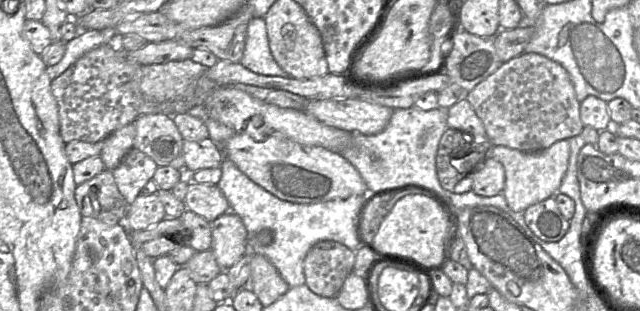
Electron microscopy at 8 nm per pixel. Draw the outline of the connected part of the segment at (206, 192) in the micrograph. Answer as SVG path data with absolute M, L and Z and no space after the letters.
M189 182L184 200L186 209L212 222L230 210L230 205L217 185Z

